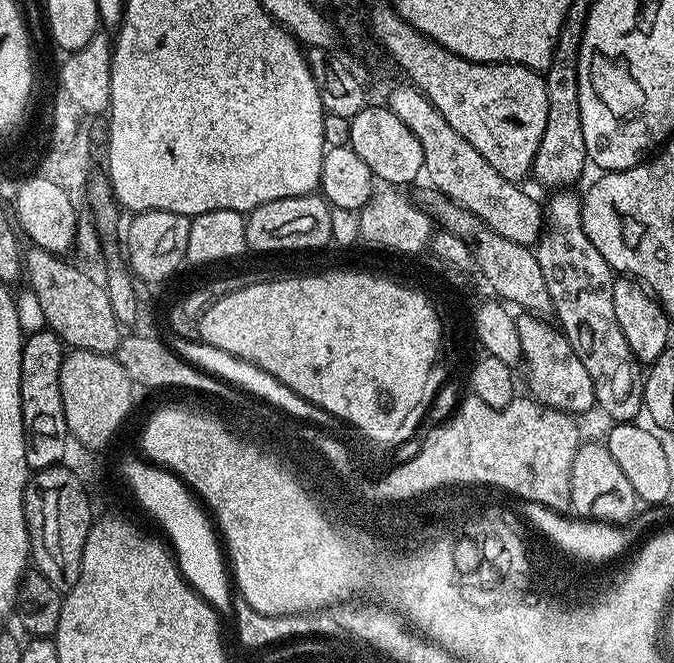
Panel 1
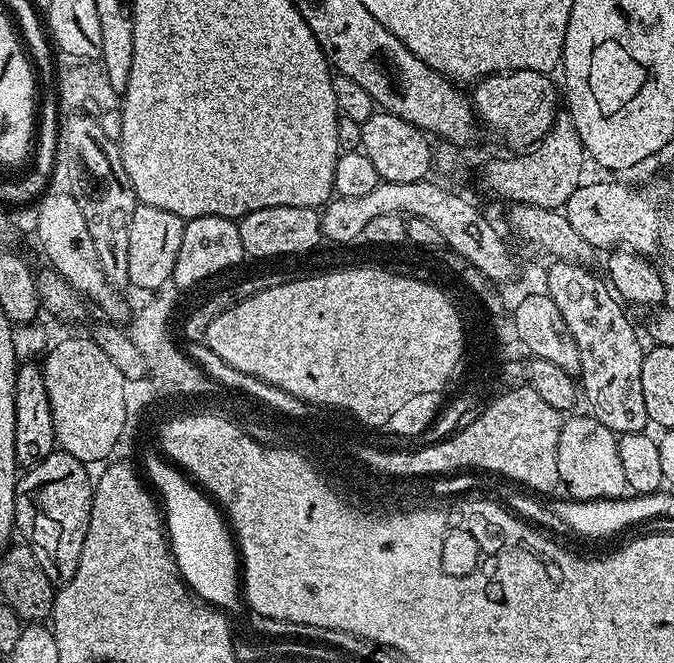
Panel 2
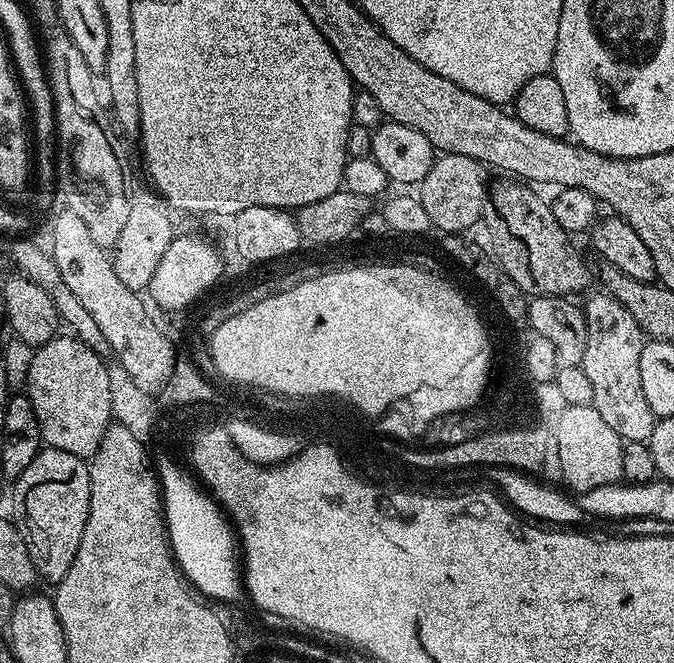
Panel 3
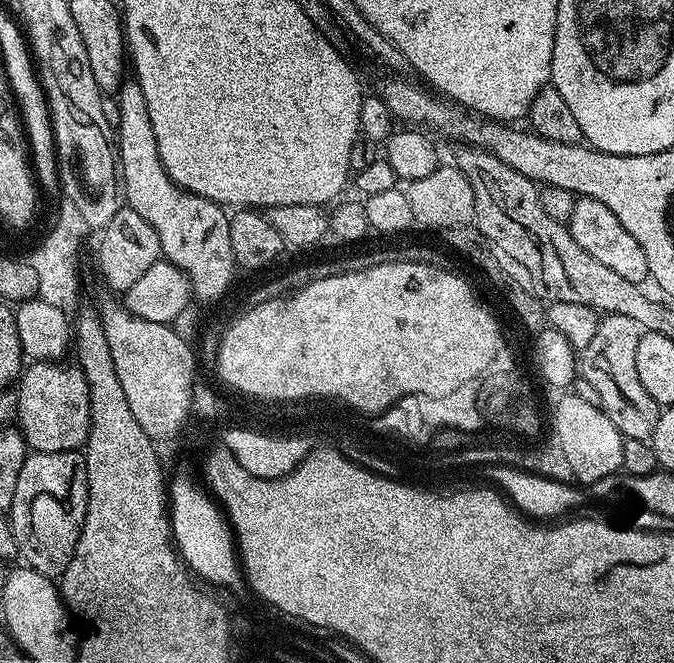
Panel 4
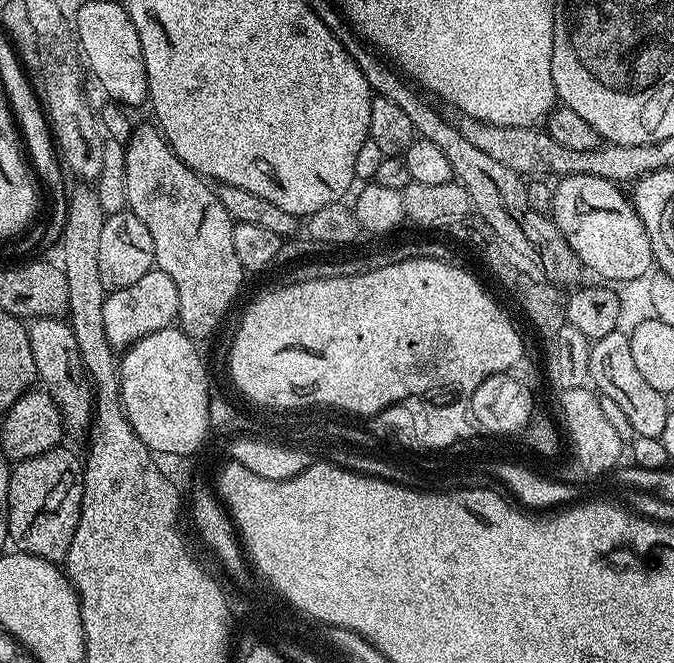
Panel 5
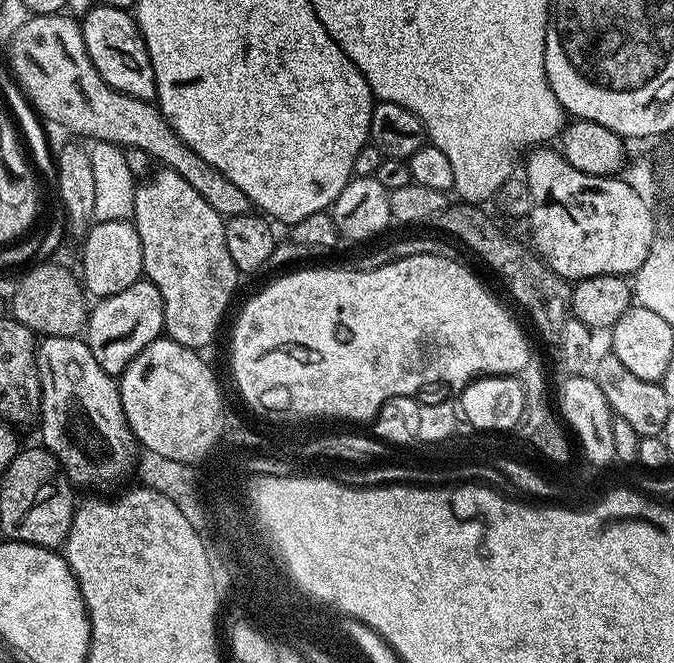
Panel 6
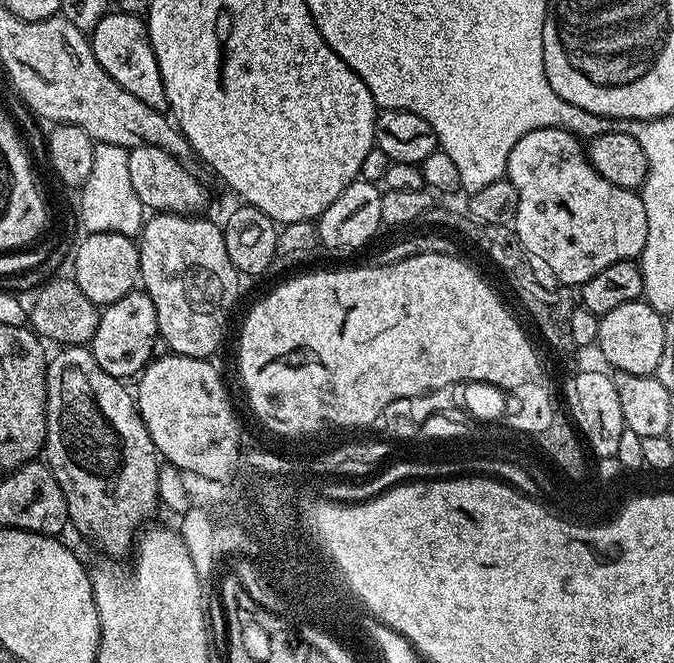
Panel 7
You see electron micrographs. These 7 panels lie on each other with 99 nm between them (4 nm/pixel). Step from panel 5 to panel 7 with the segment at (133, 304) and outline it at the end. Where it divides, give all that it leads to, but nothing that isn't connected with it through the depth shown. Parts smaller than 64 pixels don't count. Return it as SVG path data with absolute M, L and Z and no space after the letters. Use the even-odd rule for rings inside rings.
M142 290L118 298L118 302L103 305L98 328L90 343L94 362L106 370L115 380L127 381L128 376L135 377L144 371L153 359L158 348L158 314L154 314L154 302ZM153 351L153 352L152 352Z

